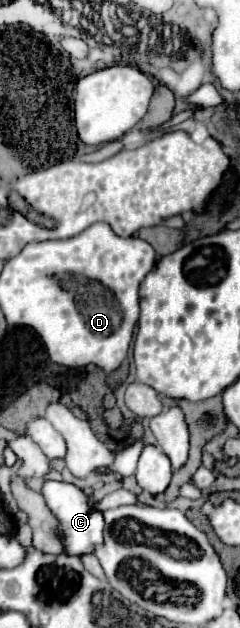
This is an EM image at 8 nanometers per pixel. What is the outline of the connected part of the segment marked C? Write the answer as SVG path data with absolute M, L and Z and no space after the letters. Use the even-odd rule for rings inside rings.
M44 479L44 483L42 483L42 497L44 497L48 509L58 519L58 531L60 531L58 537L60 537L60 541L64 545L64 553L66 555L82 557L82 555L94 553L94 549L104 543L104 537L102 537L104 517L102 517L102 511L96 507L92 495L88 495L86 491L82 491L74 483Z

